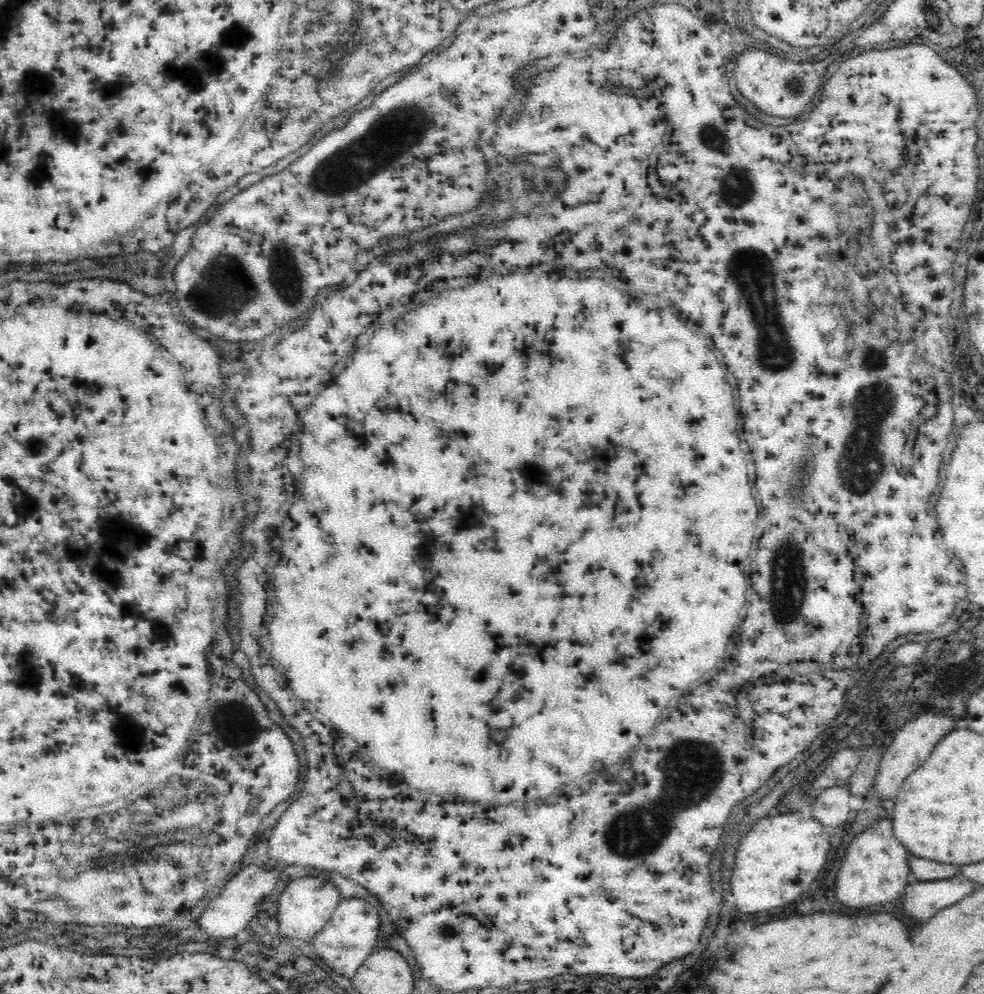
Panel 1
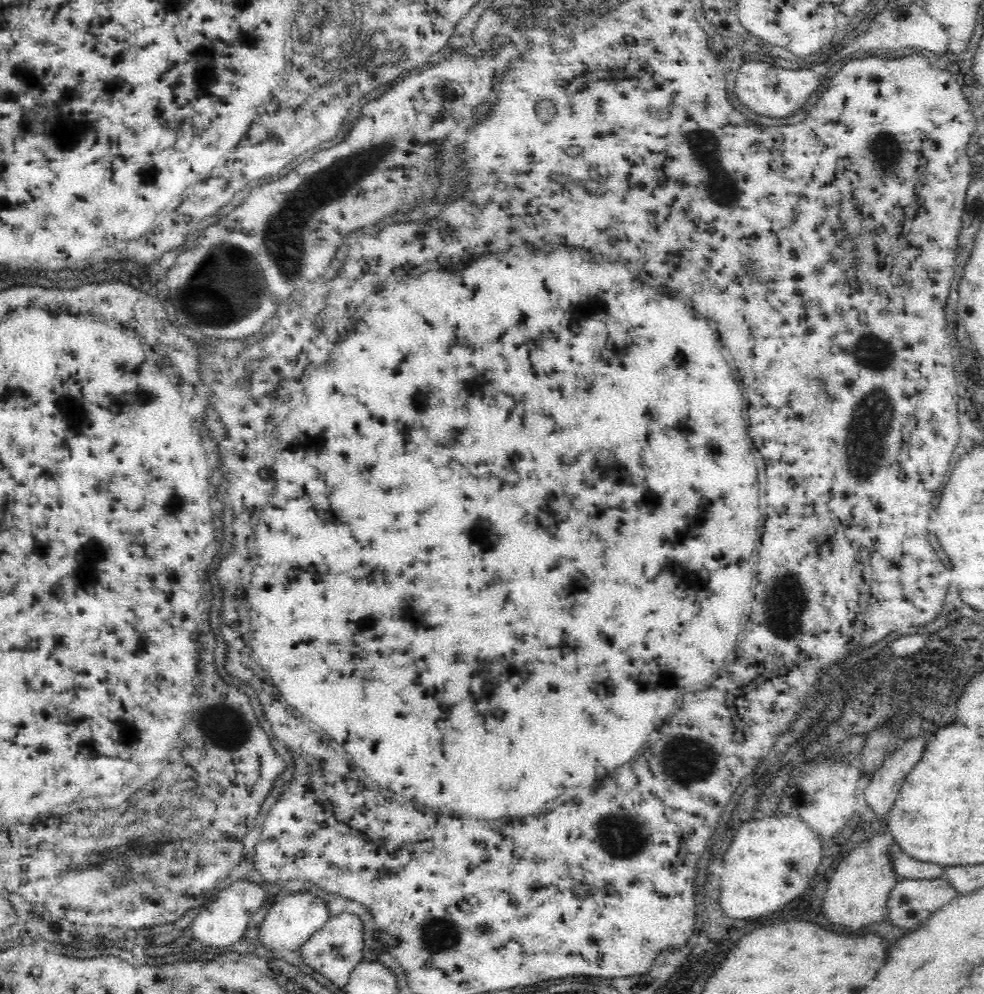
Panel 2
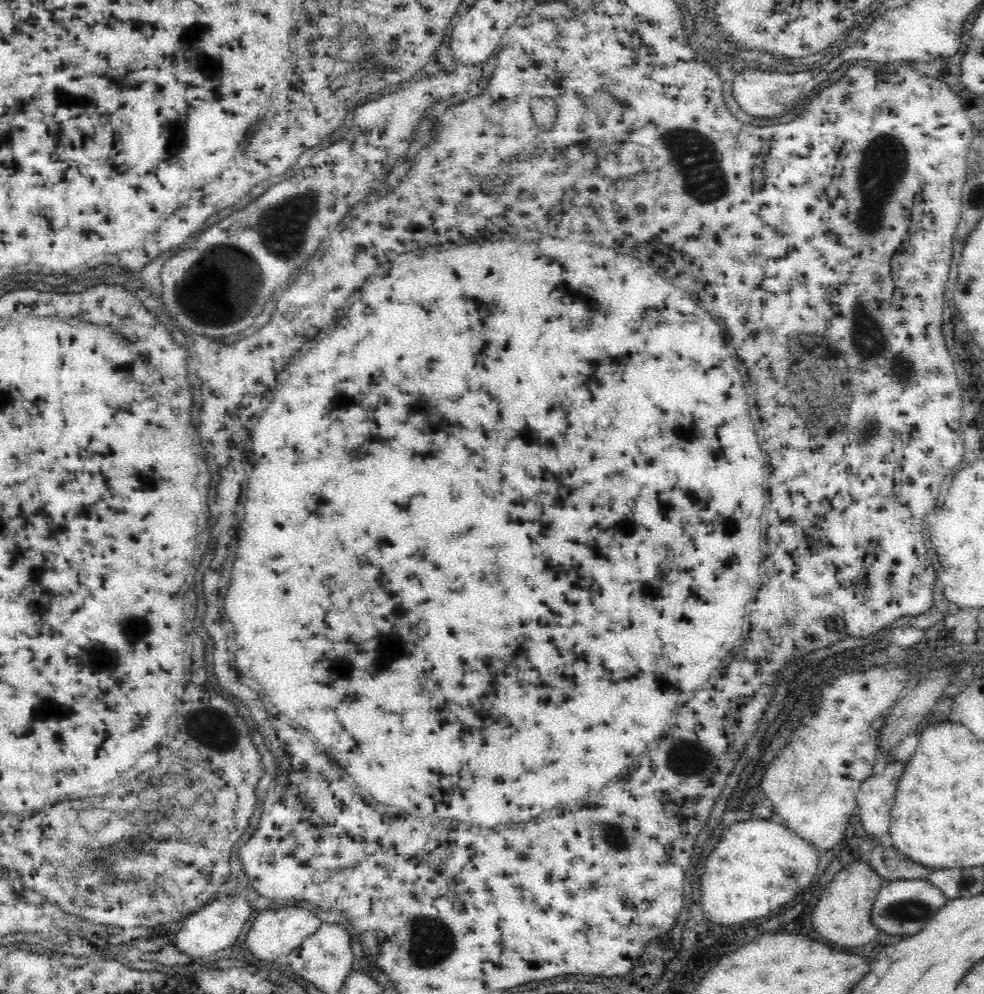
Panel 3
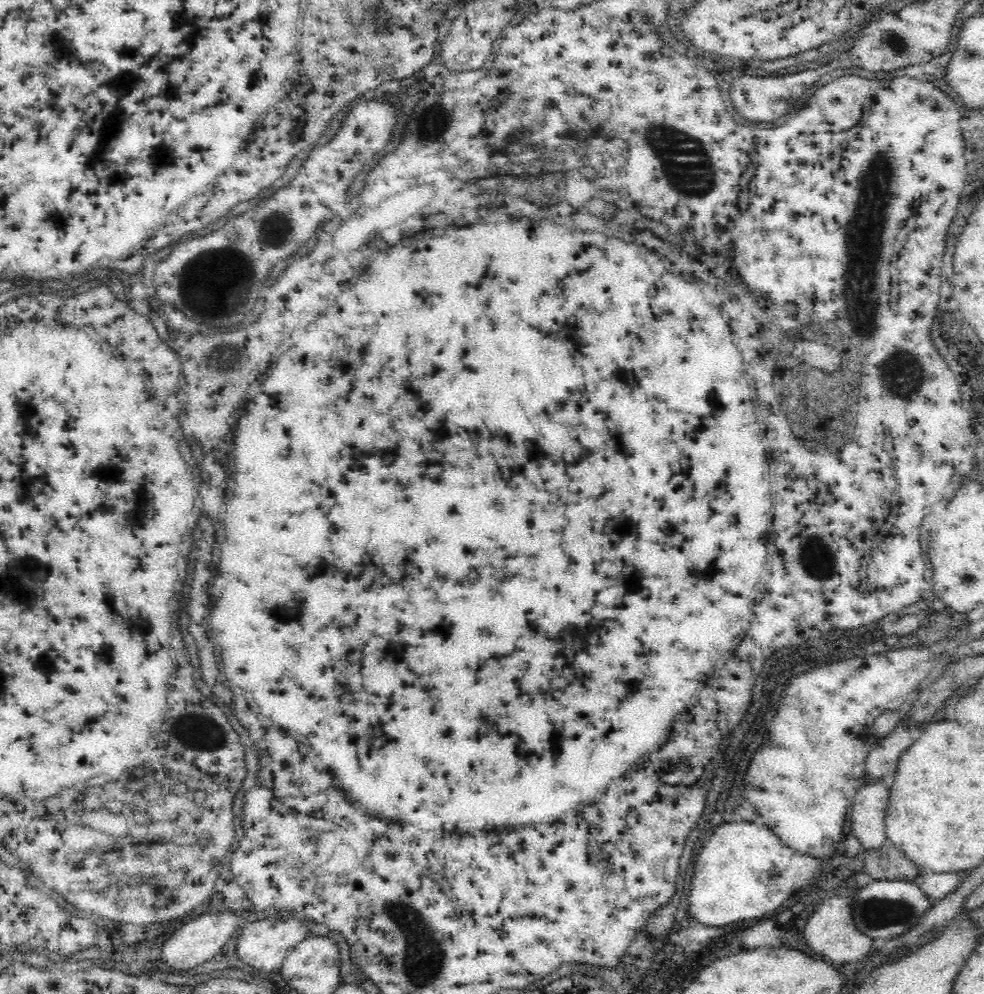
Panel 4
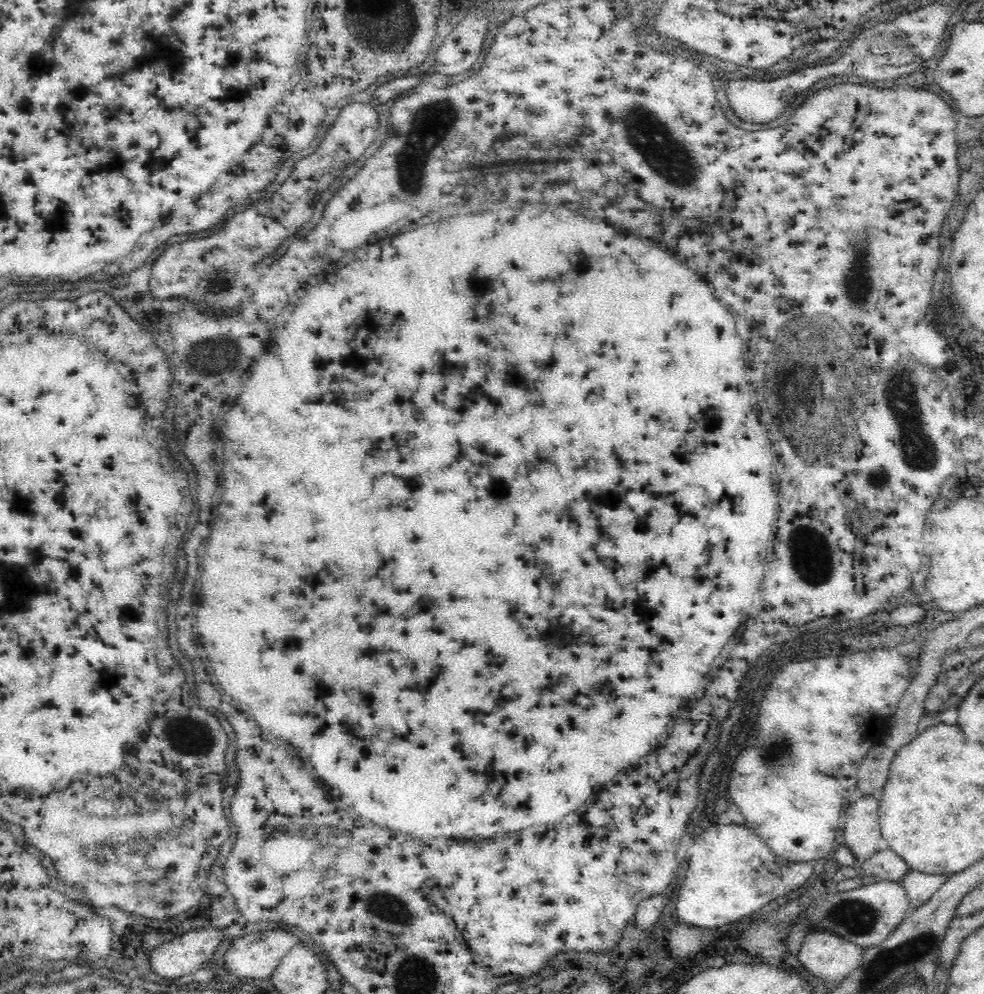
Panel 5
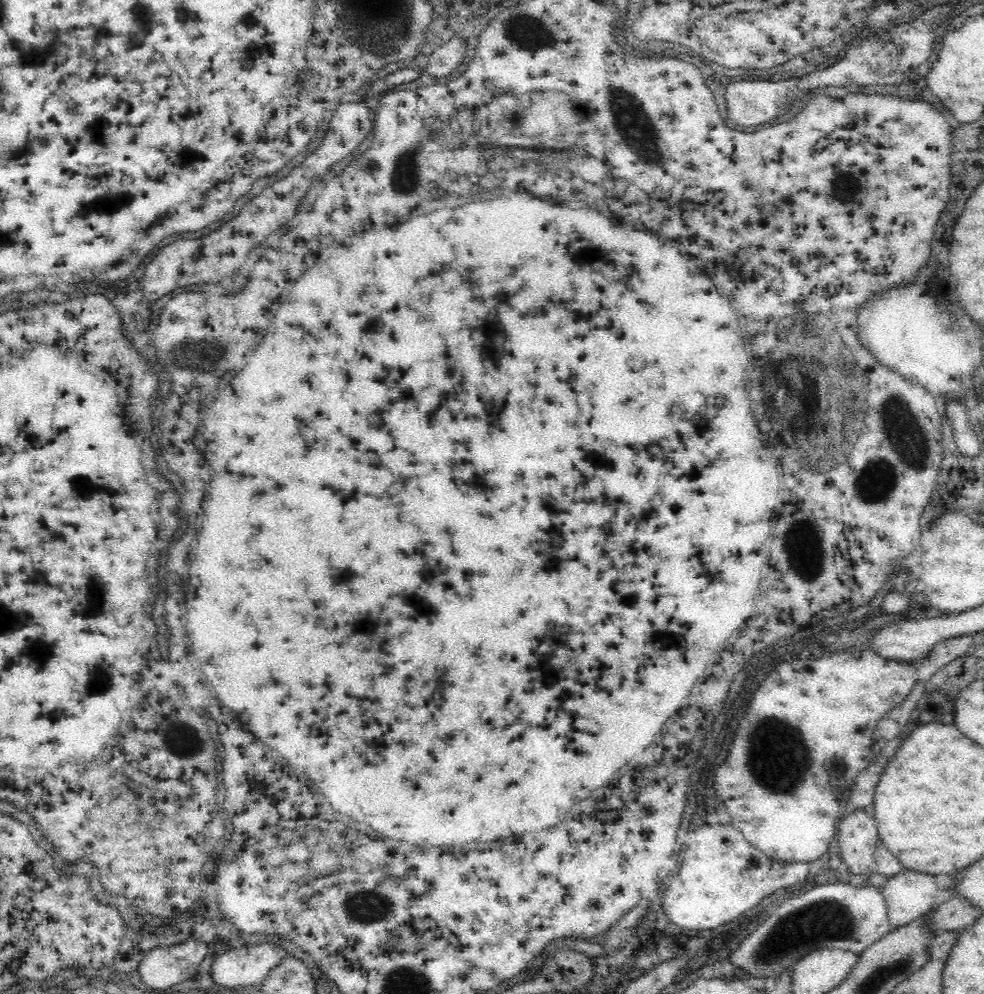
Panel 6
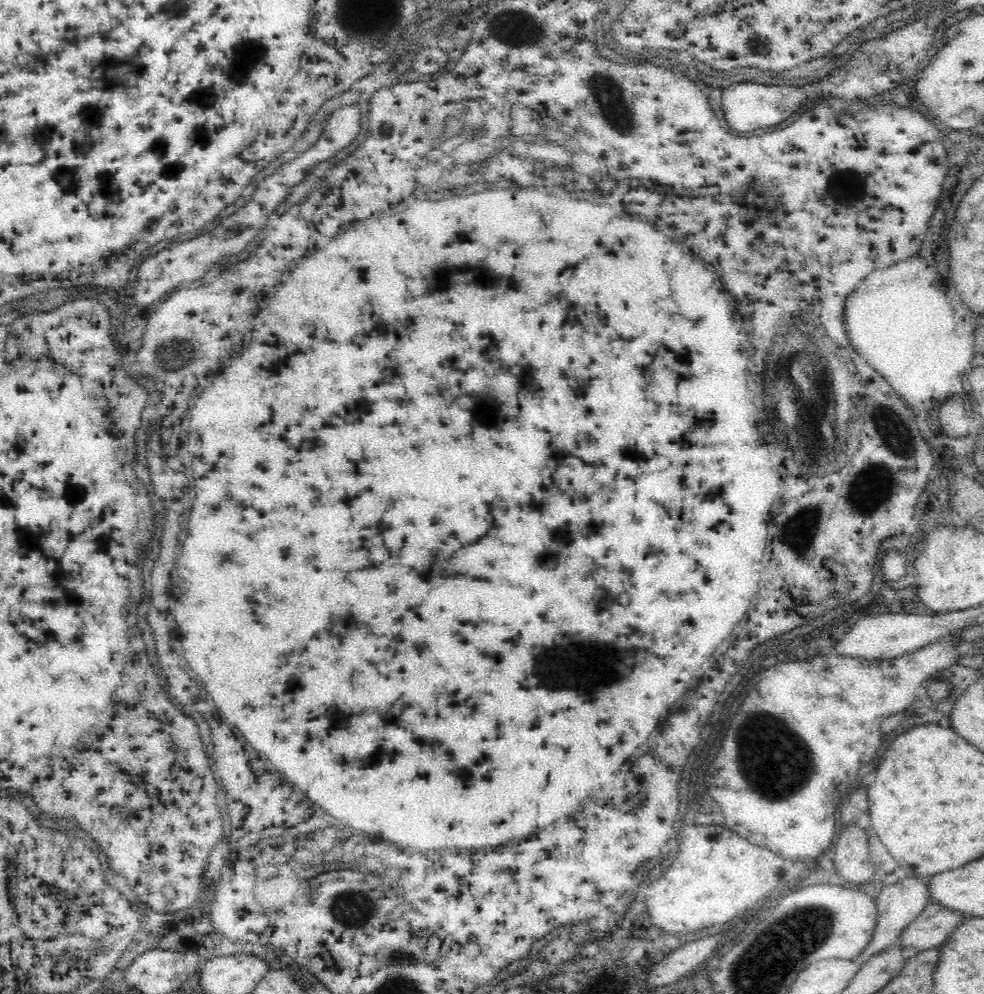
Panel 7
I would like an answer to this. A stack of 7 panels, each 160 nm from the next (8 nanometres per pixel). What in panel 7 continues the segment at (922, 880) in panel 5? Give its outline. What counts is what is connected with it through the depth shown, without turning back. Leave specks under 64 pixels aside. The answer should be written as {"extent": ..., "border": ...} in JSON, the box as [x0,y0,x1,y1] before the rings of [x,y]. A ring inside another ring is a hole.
{"extent":[854,875,931,968],"border":[[[910,875],[904,880],[899,880],[896,884],[885,885],[881,888],[880,894],[877,897],[876,903],[876,926],[874,926],[874,933],[870,943],[864,948],[863,952],[854,958],[856,967],[864,968],[864,964],[870,962],[870,958],[890,950],[900,941],[902,932],[912,920],[916,918],[931,902],[928,889],[922,881],[922,878]]]}

